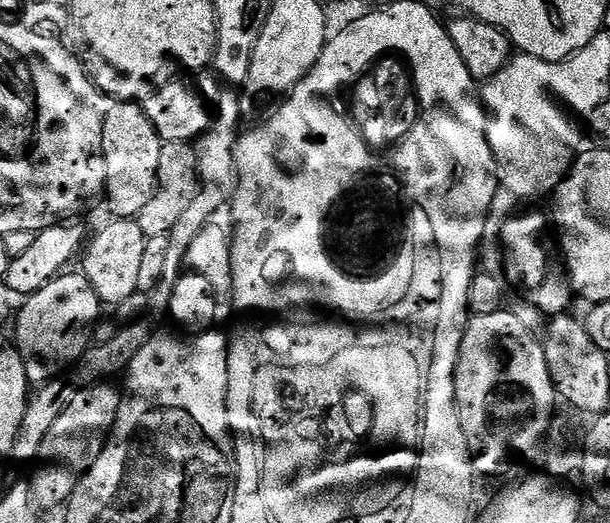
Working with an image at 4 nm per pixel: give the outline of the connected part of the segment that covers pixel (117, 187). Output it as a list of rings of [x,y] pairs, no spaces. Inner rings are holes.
[[[119,100],[108,105],[103,125],[103,155],[107,165],[105,199],[112,219],[135,218],[156,189],[164,141],[159,137],[142,105]]]

